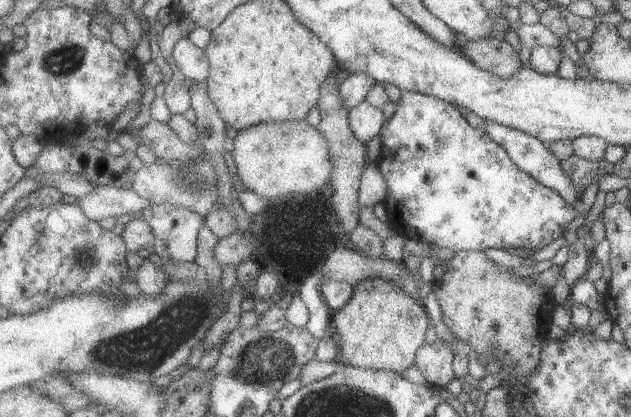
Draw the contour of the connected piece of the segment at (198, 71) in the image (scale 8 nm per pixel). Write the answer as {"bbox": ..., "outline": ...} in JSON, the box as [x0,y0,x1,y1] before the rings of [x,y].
{"bbox":[172,37,211,83],"outline":[[[188,37],[174,44],[172,56],[185,78],[189,78],[194,83],[204,83],[209,79],[211,64],[207,50],[196,46]]]}

